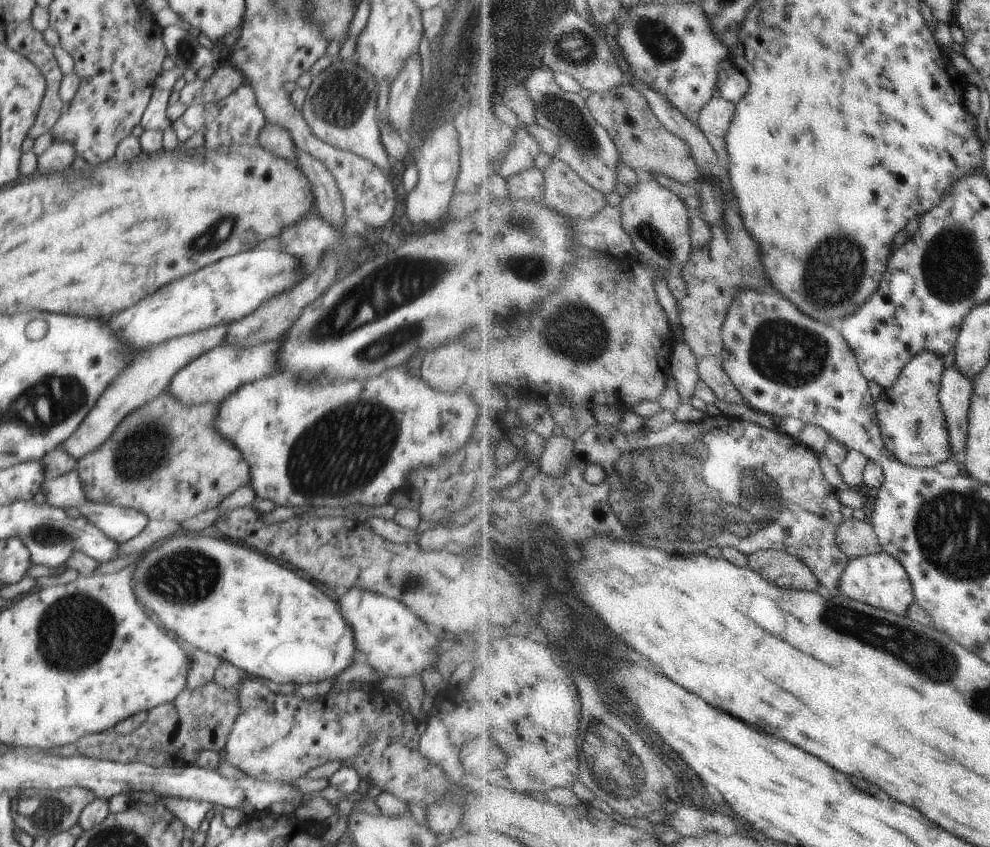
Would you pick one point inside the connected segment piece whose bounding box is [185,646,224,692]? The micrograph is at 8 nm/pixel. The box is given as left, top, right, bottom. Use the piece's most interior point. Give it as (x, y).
(203, 666)

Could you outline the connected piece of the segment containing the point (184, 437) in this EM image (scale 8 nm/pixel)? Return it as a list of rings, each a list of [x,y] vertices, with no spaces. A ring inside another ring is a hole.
[[[165,390],[158,398],[153,398],[152,402],[141,406],[140,410],[128,414],[98,450],[79,458],[78,474],[86,498],[98,504],[112,503],[119,507],[133,508],[146,514],[149,520],[172,519],[179,523],[218,506],[237,488],[250,484],[250,464],[244,460],[236,445],[228,442],[214,428],[217,414],[218,403],[184,406]]]

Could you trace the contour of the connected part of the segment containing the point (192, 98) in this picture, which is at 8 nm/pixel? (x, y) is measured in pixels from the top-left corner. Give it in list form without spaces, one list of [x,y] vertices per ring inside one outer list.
[[[216,64],[215,72],[208,80],[192,80],[180,91],[180,103],[187,108],[191,105],[206,105],[220,101],[233,94],[242,85],[242,72],[233,64]]]

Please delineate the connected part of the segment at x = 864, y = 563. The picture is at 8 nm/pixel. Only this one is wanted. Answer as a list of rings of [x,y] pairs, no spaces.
[[[884,550],[880,553],[851,559],[840,582],[842,596],[862,601],[884,610],[889,610],[902,616],[908,616],[911,606],[915,604],[916,594],[914,582],[907,567],[896,556]]]

